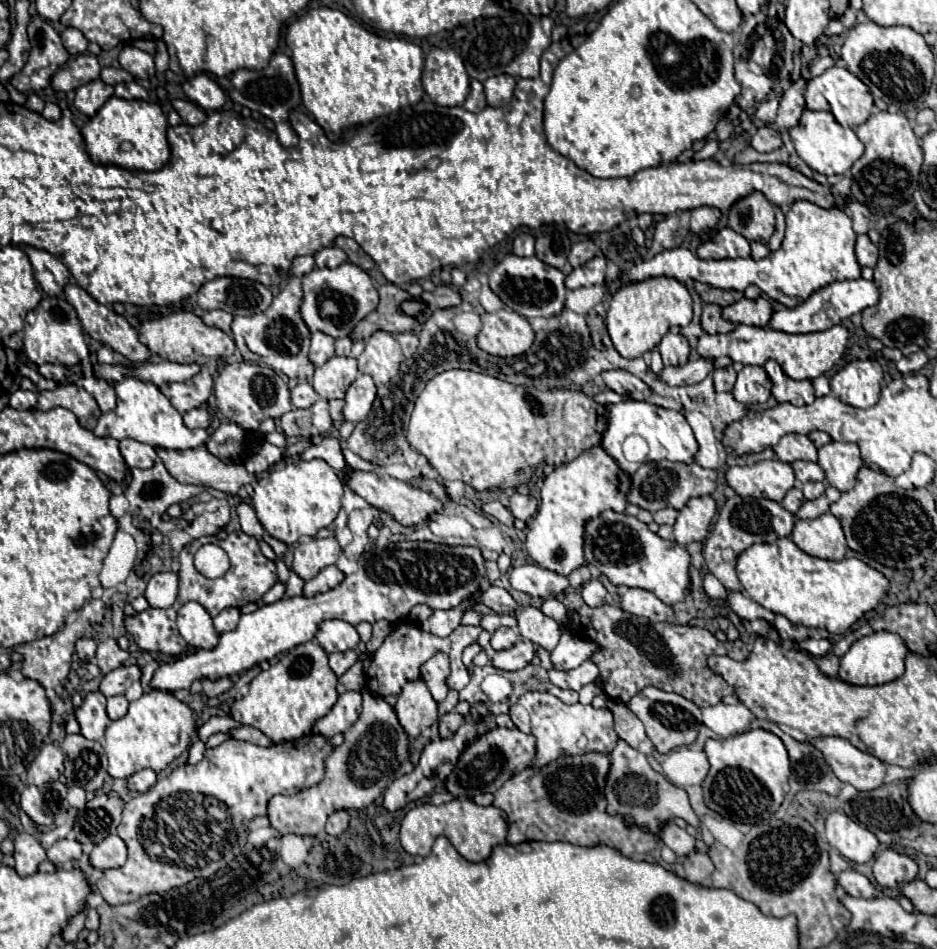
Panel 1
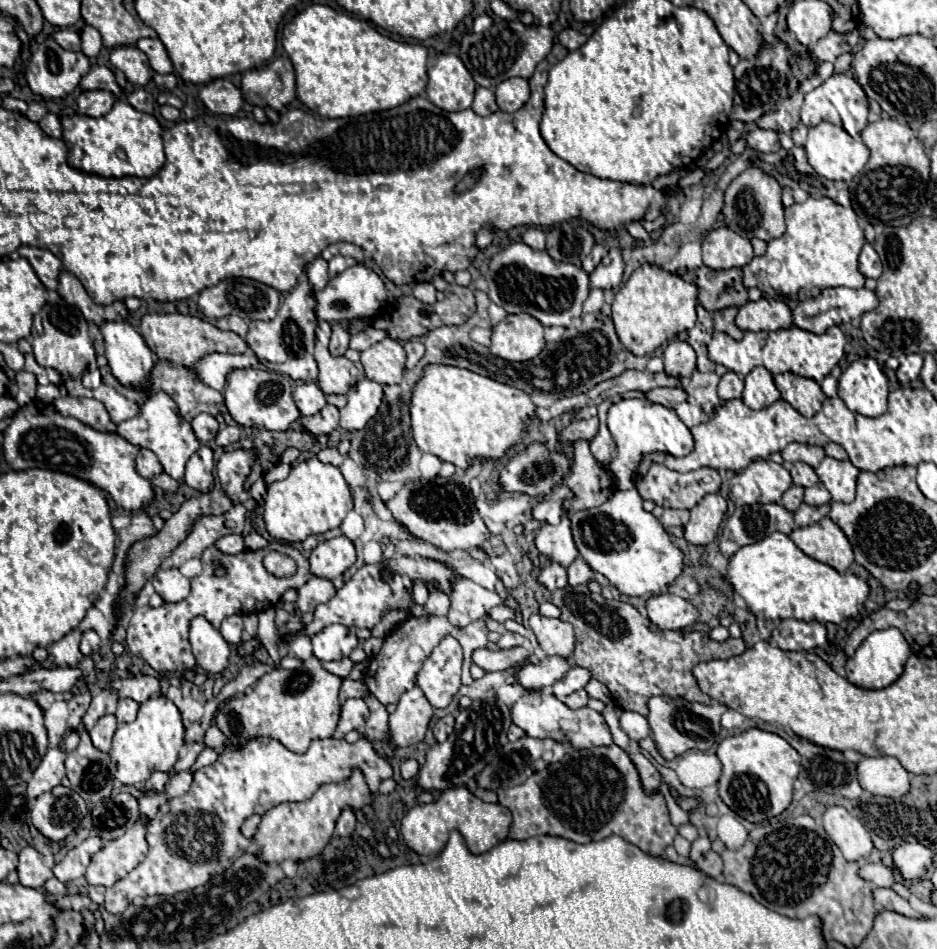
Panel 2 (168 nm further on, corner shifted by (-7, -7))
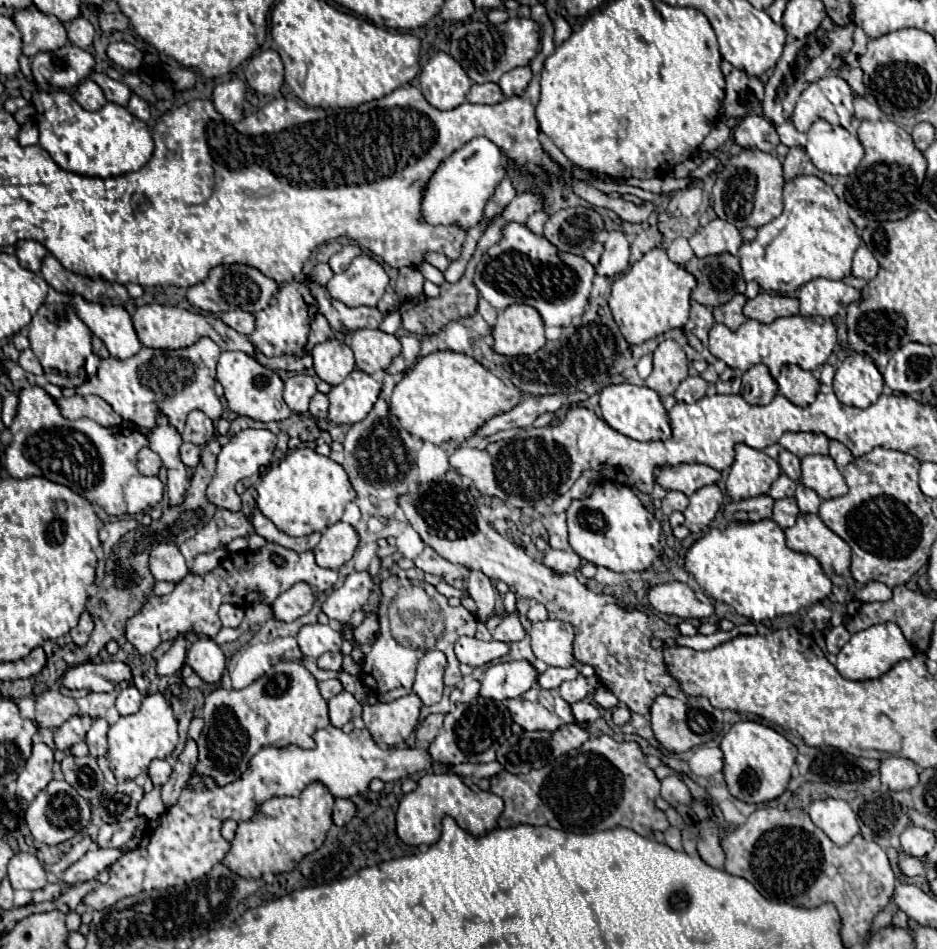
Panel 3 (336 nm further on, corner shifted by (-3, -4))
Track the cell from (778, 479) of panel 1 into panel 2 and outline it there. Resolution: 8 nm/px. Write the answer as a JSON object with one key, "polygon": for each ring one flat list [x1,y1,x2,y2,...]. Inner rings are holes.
{"polygon":[[758,460,730,478,730,500,736,504,768,504,780,502,782,494,792,486,790,472,776,462]]}

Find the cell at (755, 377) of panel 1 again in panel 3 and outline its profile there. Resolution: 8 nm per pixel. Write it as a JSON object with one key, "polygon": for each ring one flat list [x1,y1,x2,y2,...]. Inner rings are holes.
{"polygon":[[754,365,742,377,742,397,750,405,768,405,778,393,778,385,772,379,766,365]]}

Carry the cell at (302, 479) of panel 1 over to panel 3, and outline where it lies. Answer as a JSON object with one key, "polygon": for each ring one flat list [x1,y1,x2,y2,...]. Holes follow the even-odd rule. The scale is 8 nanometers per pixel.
{"polygon":[[300,447,288,453,276,467,272,467,258,485,258,509,286,535,306,537,310,533,322,533,330,525,342,519,346,503,350,503,356,493,348,481,342,465,330,457,318,455,310,447]]}

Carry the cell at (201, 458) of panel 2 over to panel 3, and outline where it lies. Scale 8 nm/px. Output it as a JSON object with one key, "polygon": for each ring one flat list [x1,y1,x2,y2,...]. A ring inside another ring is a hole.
{"polygon":[[182,443,180,445,180,459,186,467,196,467,200,463,200,447,192,443]]}

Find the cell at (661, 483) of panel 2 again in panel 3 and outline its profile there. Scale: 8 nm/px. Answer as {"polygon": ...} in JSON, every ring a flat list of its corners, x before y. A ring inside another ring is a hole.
{"polygon":[[664,465,656,469,656,483,660,483,666,491,682,491,684,495,692,495,696,489,704,485,712,485,720,479,720,471,708,467,708,465]]}

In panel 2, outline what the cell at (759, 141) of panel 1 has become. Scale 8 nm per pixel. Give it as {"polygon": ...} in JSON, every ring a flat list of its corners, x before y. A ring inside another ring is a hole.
{"polygon":[[754,128,754,130,748,132,746,142,748,142,750,148,754,148,754,150,758,150,758,152,764,152,764,154,770,154,770,152,778,152,778,150,780,150,778,134,776,134,774,130]]}

